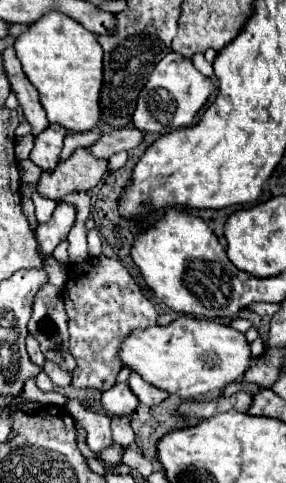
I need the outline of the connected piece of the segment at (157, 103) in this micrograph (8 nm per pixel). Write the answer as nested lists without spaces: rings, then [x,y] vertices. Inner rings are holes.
[[[170,52],[164,60],[156,64],[154,72],[148,78],[148,84],[142,88],[138,96],[138,106],[132,116],[134,126],[142,132],[156,132],[156,134],[168,134],[172,130],[190,126],[198,110],[206,104],[212,90],[214,90],[212,80],[200,74],[192,66],[190,58]]]

